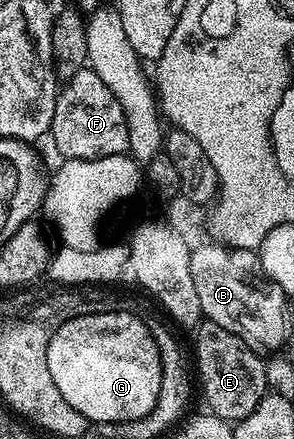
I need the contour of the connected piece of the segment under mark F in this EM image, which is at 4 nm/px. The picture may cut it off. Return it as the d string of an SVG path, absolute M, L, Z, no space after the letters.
M86 67L80 69L60 86L51 138L62 153L62 158L75 160L95 160L103 156L128 154L127 118L119 100L111 93L95 71Z

